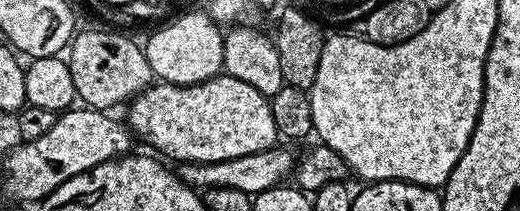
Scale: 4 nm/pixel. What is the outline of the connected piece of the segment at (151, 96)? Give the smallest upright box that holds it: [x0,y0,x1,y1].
[128,73,280,164]

